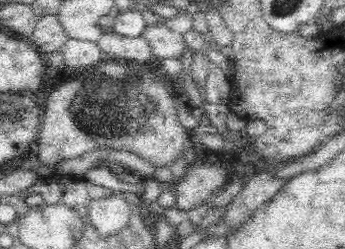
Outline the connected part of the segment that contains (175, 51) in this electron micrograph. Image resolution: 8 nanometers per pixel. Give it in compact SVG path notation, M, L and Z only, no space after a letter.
M155 19L147 22L141 36L149 41L149 46L159 60L180 59L183 51L189 51L183 35L171 31L165 24L157 24Z

